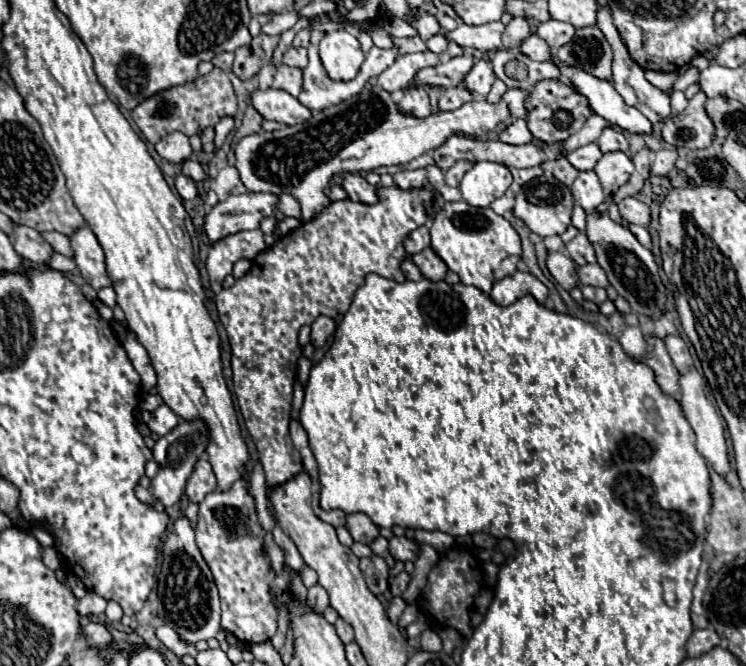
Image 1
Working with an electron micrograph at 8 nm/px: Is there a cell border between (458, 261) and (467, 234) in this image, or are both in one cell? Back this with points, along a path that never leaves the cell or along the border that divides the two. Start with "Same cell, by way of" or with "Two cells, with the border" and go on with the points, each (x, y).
Same cell, by way of (456, 250)

